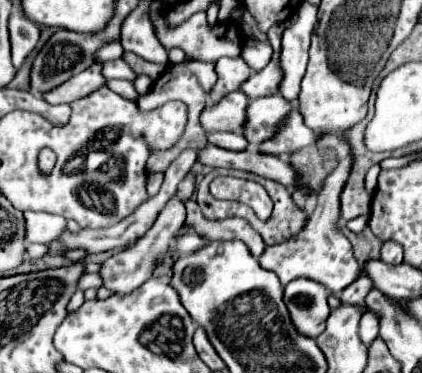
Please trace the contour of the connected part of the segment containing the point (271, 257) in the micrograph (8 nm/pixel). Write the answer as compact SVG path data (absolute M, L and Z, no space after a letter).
M350 151L346 157L338 159L336 169L326 177L324 189L318 193L318 205L314 213L308 215L302 231L292 235L284 243L266 247L260 265L268 271L274 271L280 277L282 285L286 285L290 279L306 277L322 283L326 289L330 289L330 293L342 293L350 283L354 283L354 279L360 277L362 269L350 251L350 241L340 231L340 195L350 177L352 165L354 165L354 155Z

